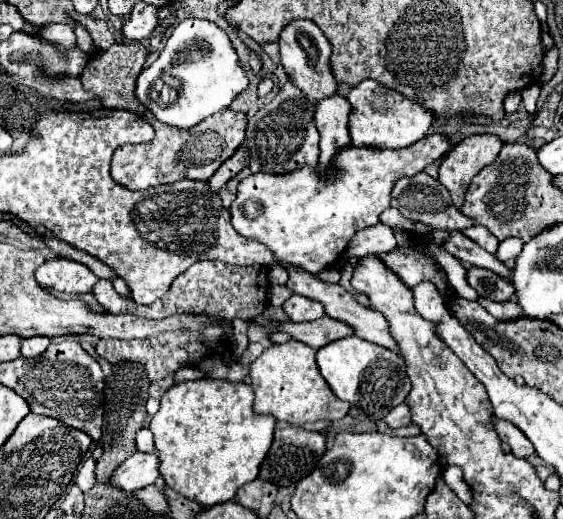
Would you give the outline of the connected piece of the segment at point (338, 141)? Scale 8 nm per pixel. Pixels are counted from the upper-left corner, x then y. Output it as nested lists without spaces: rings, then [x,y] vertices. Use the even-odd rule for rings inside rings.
[[[333,95],[329,99],[319,101],[315,111],[315,125],[321,135],[321,155],[317,169],[321,175],[327,175],[333,155],[337,151],[343,151],[343,147],[349,147],[349,131],[347,131],[347,117],[349,117],[351,105],[345,97]]]

